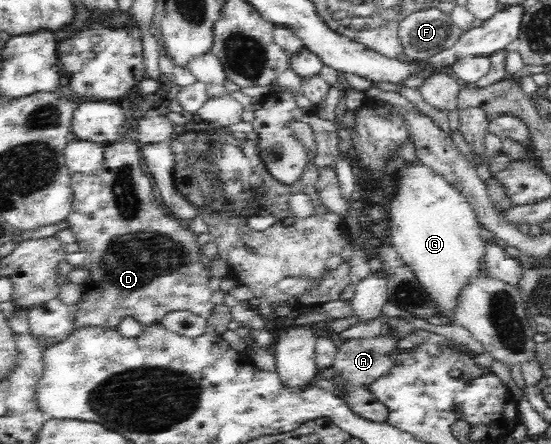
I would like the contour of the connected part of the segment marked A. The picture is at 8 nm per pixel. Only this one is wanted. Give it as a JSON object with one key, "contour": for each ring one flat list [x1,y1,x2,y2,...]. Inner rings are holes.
{"contour":[[377,337,374,339,349,339,338,348,331,377,323,376,319,384,327,393,341,399,347,400,350,394,357,389,368,387,384,373,387,373,394,363,387,352,395,350,399,346,399,340]]}

